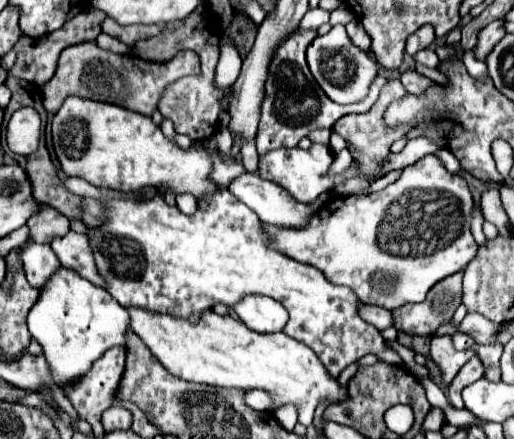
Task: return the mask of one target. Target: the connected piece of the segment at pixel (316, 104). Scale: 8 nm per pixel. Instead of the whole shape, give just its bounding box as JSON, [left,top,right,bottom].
[256,30,388,156]

